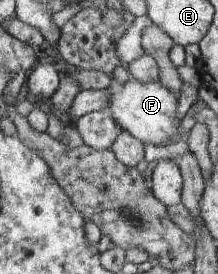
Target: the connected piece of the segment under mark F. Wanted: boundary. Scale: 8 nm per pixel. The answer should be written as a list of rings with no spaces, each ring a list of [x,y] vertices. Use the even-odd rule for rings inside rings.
[[[113,79],[107,89],[107,95],[109,95],[107,109],[111,112],[113,119],[120,122],[123,130],[147,145],[149,143],[161,145],[166,141],[173,141],[179,135],[179,127],[181,127],[181,119],[177,117],[179,99],[169,87],[165,87],[160,81],[143,83],[134,79],[119,82]]]

